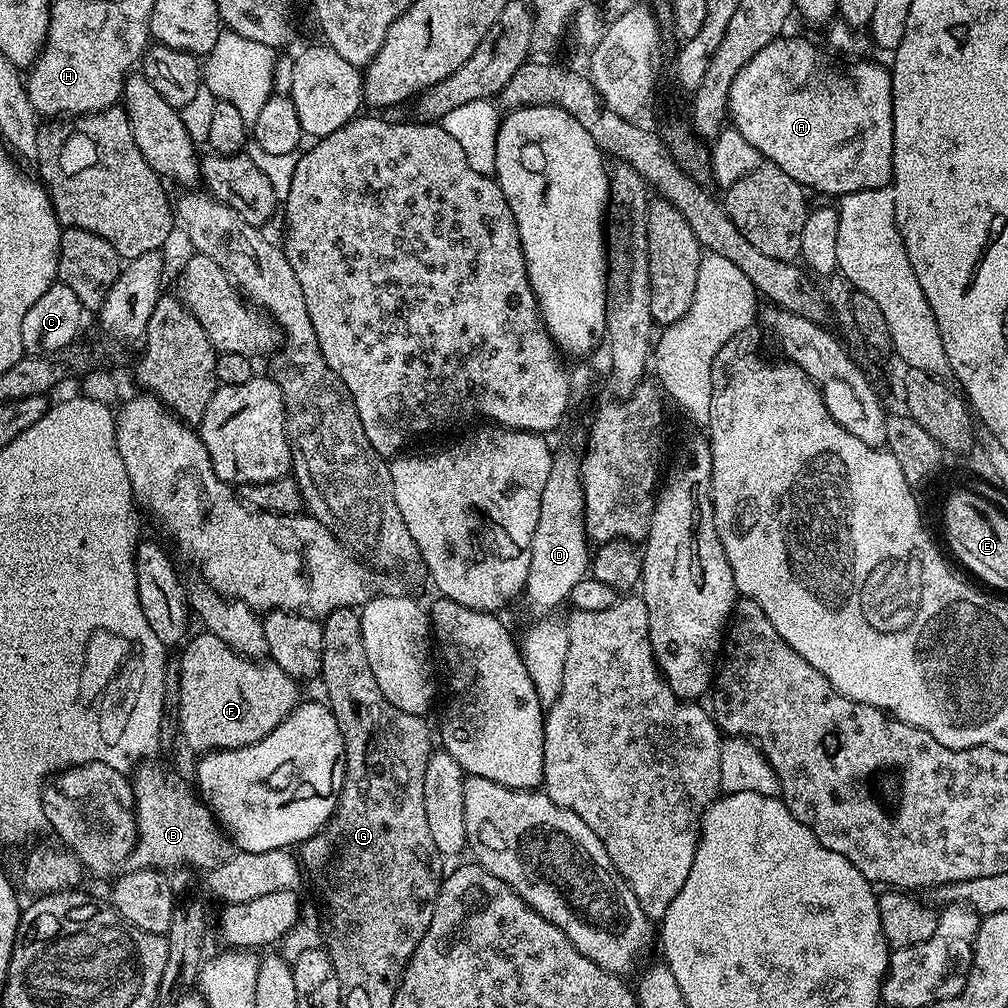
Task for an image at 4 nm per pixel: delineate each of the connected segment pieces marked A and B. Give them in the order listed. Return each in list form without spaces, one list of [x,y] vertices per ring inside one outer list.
[[[789,34],[781,35],[779,38],[772,40],[766,46],[762,46],[762,50],[758,50],[758,54],[754,54],[754,58],[750,58],[742,70],[738,70],[738,74],[734,74],[734,84],[730,86],[730,94],[728,95],[728,116],[730,117],[731,127],[738,130],[738,134],[742,134],[742,138],[746,138],[746,142],[750,142],[750,146],[754,146],[754,150],[758,150],[761,157],[767,163],[778,166],[782,170],[786,170],[786,174],[790,174],[790,178],[794,178],[794,182],[804,185],[805,189],[811,190],[812,188],[816,192],[825,192],[828,196],[833,198],[839,198],[841,196],[847,196],[850,192],[857,192],[858,190],[870,190],[871,188],[886,188],[892,183],[892,155],[894,154],[894,102],[892,101],[892,73],[887,67],[884,68],[880,64],[871,64],[868,60],[860,60],[857,64],[852,64],[848,69],[839,68],[830,57],[829,53],[825,51],[823,47],[819,48],[816,44],[811,44],[808,40],[803,40],[800,36],[788,36]]]
[[[145,758],[135,765],[130,776],[132,796],[136,800],[136,845],[130,857],[131,867],[169,870],[185,864],[188,868],[201,870],[216,868],[232,857],[234,845],[224,829],[217,824],[207,804],[194,791],[193,785],[180,778],[165,761],[164,764],[160,758]]]

